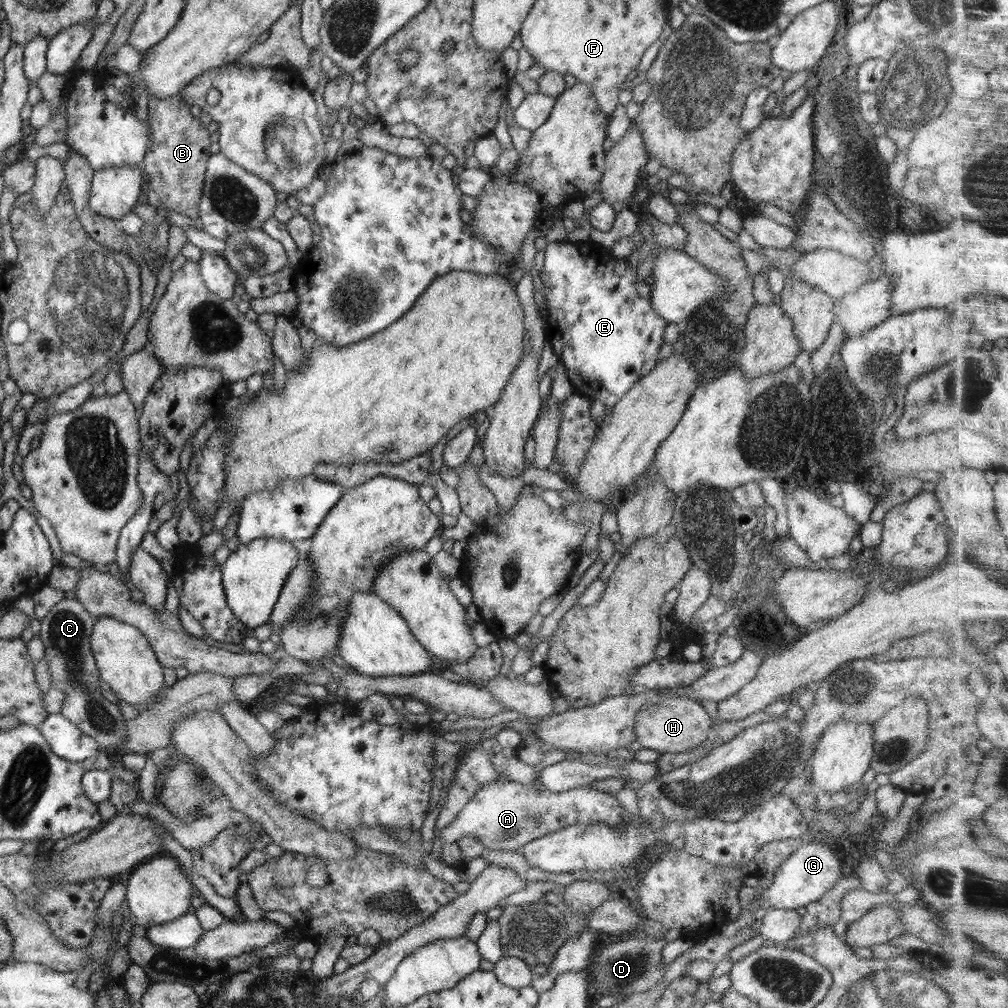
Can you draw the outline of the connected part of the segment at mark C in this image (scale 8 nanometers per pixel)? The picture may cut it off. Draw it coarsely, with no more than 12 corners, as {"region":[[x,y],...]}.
{"region":[[64,598],[41,620],[60,713],[117,751],[119,708],[102,695],[90,649],[96,618]]}

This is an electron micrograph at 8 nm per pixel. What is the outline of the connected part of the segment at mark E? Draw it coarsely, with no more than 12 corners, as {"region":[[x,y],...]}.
{"region":[[547,242],[547,338],[606,416],[667,322],[639,262]]}

